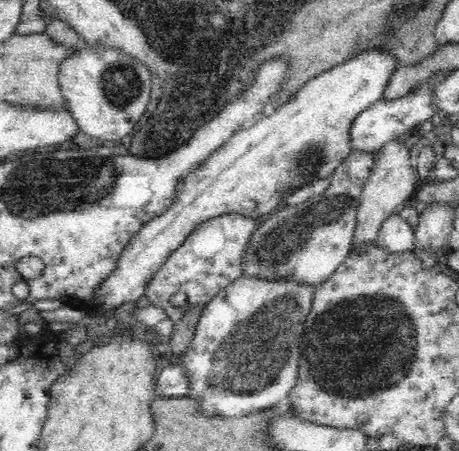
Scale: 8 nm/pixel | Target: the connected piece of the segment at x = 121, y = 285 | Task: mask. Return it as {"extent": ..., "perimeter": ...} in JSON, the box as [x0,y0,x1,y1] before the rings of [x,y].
{"extent":[83,52,397,317],"perimeter":[[[382,52],[361,53],[341,67],[309,81],[293,101],[279,107],[273,115],[260,118],[251,127],[241,127],[223,142],[223,145],[191,168],[183,179],[183,188],[177,189],[172,202],[158,216],[146,221],[139,231],[129,238],[116,261],[115,269],[107,274],[93,291],[92,306],[85,307],[83,310],[85,314],[89,317],[107,316],[114,314],[121,305],[140,301],[148,282],[159,272],[160,265],[163,265],[167,257],[183,245],[193,230],[204,221],[225,213],[238,213],[251,219],[265,217],[275,207],[281,207],[282,197],[287,190],[306,184],[315,178],[332,175],[352,153],[348,138],[351,122],[364,109],[382,99],[389,77],[396,69],[397,65],[390,55]]]}

